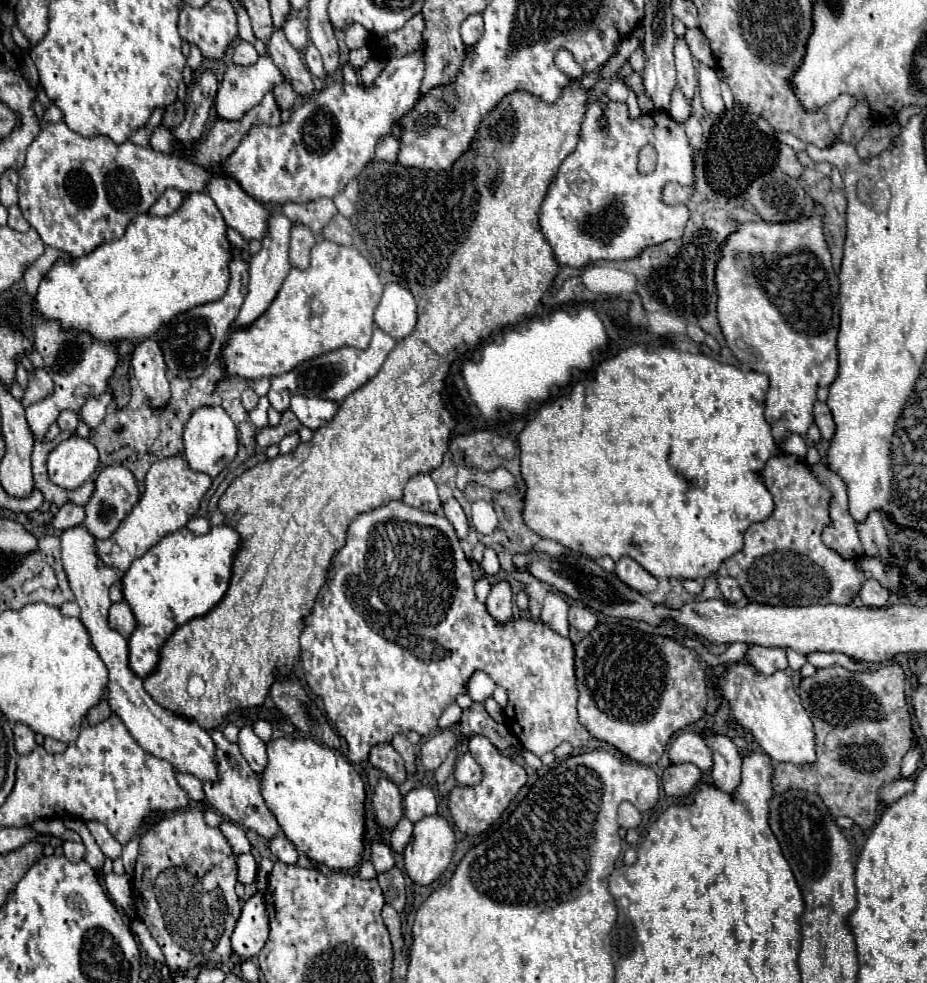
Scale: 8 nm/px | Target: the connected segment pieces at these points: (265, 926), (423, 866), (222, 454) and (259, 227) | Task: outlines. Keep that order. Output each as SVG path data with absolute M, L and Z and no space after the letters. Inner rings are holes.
M257 892L245 902L241 910L241 918L231 936L233 952L241 958L257 956L263 944L267 942L267 936L269 936L269 914L265 910L263 894Z
M433 814L433 816L425 816L421 818L415 828L413 828L413 838L407 844L403 856L405 856L405 870L409 874L409 878L415 884L421 886L429 886L433 880L439 878L439 874L445 872L445 868L449 866L451 858L453 858L453 850L455 850L455 832L449 824L447 818Z
M203 406L189 418L183 434L185 442L185 458L189 460L193 470L205 472L215 478L237 454L237 428L229 414L221 406Z
M213 174L207 182L207 194L217 204L225 224L235 228L245 240L261 240L261 236L265 236L265 220L269 218L269 210L249 196L237 180L227 174Z

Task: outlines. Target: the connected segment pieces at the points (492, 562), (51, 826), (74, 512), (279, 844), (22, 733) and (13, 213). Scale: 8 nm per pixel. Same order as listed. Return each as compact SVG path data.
M487 548L487 550L485 550L481 568L483 568L485 574L489 574L489 576L495 576L495 574L499 572L499 560L497 560L497 554L495 554L493 548Z
M37 820L33 824L33 828L37 832L43 832L43 834L55 834L59 836L61 840L73 840L73 842L81 842L81 836L73 830L69 830L61 820Z
M67 502L51 518L51 526L53 526L53 530L65 530L65 528L71 528L73 524L81 524L83 518L85 518L85 510L81 506L77 506L77 504Z
M283 834L275 836L275 838L269 842L269 850L271 850L281 862L285 862L285 864L295 864L295 862L297 862L297 850L295 850L295 846L293 846Z
M15 724L13 726L13 734L15 734L15 750L19 754L29 754L33 752L33 748L37 746L35 744L35 734L29 726L25 724Z
M13 204L13 206L9 208L7 226L13 228L13 230L17 230L17 232L27 232L27 230L29 230L29 222L23 218L23 214L21 214L21 210L19 210L17 204Z

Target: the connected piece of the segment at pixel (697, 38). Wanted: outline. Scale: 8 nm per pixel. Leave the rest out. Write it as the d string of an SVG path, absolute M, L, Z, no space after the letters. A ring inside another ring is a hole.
M689 28L685 32L685 42L687 42L695 60L699 60L701 64L707 64L711 68L717 66L717 62L713 58L713 52L711 52L711 48L709 48L709 44L707 44L707 40L705 40L705 36L699 28Z

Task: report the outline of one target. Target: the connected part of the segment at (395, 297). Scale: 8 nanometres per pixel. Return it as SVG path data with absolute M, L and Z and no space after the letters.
M387 284L375 310L375 324L397 342L409 336L417 324L417 302L413 294L399 284Z

